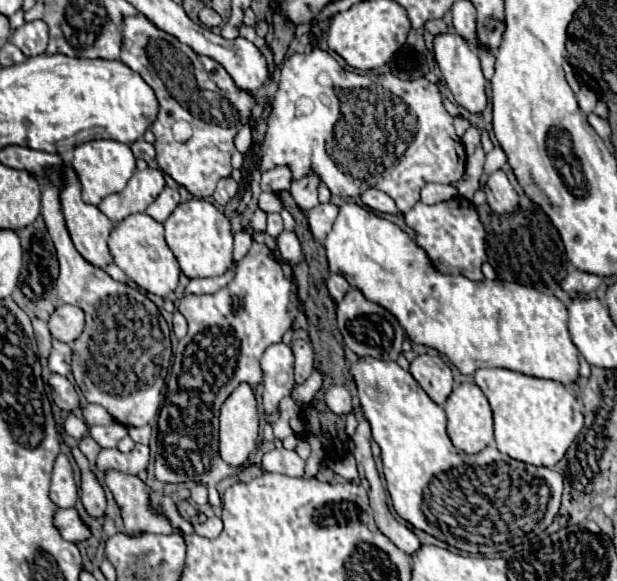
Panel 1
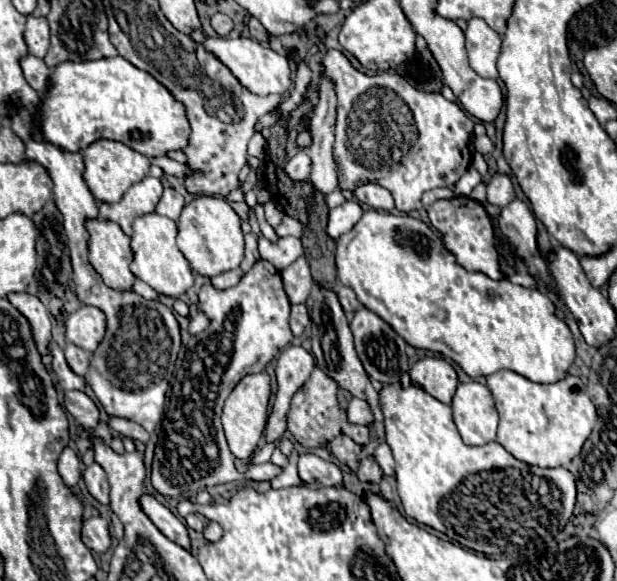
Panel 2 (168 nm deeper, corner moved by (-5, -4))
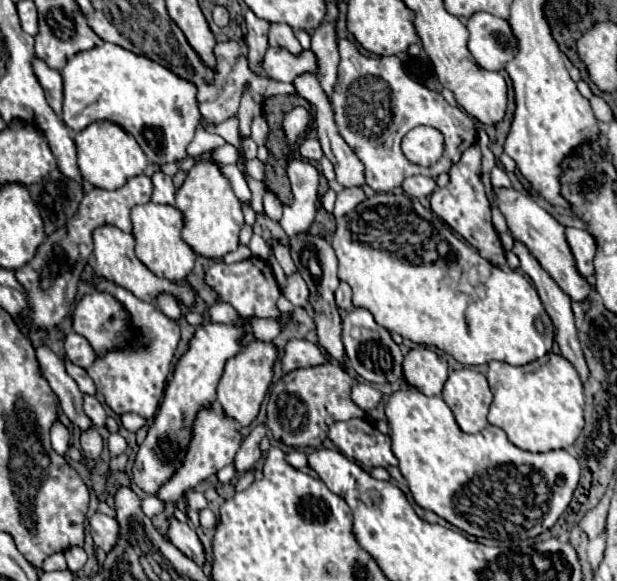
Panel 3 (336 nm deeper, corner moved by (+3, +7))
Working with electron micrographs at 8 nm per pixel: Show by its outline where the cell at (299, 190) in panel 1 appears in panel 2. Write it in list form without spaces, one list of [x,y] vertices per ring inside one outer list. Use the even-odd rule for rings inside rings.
[[[321,79],[319,105],[311,119],[313,145],[307,149],[311,155],[309,183],[323,195],[337,189],[337,165],[333,161],[333,125],[335,125],[335,91],[333,83]]]

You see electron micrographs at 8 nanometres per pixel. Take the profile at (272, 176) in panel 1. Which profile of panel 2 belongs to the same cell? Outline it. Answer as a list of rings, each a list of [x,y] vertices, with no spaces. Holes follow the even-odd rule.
[[[299,151],[293,159],[287,161],[287,167],[285,167],[287,177],[293,181],[305,181],[309,177],[309,171],[311,171],[311,159],[307,157],[305,151]]]

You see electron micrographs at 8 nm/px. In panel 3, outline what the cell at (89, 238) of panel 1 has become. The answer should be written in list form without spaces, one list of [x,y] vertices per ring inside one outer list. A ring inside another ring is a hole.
[[[101,226],[93,232],[93,240],[95,240],[95,254],[93,254],[95,256],[95,270],[105,280],[111,280],[113,284],[119,284],[121,288],[127,288],[129,292],[133,292],[135,296],[139,296],[141,300],[147,300],[151,304],[155,304],[161,294],[169,294],[187,308],[195,306],[195,300],[197,300],[195,288],[191,288],[189,284],[163,280],[163,278],[155,276],[151,270],[147,270],[147,266],[133,252],[133,248],[135,248],[133,234],[125,234],[115,226]]]

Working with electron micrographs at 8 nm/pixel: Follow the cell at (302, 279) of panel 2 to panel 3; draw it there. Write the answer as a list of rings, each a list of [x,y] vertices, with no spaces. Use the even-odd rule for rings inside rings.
[[[295,272],[293,276],[287,276],[287,282],[283,286],[283,294],[293,306],[305,308],[309,304],[309,290],[307,290],[305,280],[299,276],[299,272]]]

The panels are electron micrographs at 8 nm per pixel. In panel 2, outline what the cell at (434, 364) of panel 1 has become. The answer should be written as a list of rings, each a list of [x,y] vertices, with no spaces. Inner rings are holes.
[[[441,357],[419,359],[411,367],[409,375],[411,375],[411,381],[423,387],[429,395],[433,395],[445,405],[451,405],[451,399],[457,389],[457,373],[445,359]]]

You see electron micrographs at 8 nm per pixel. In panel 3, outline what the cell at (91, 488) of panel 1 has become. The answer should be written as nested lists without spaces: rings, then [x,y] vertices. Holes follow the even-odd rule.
[[[91,426],[87,432],[81,432],[81,448],[83,448],[83,454],[91,460],[99,460],[99,454],[103,450],[103,440],[97,432],[95,426]]]

